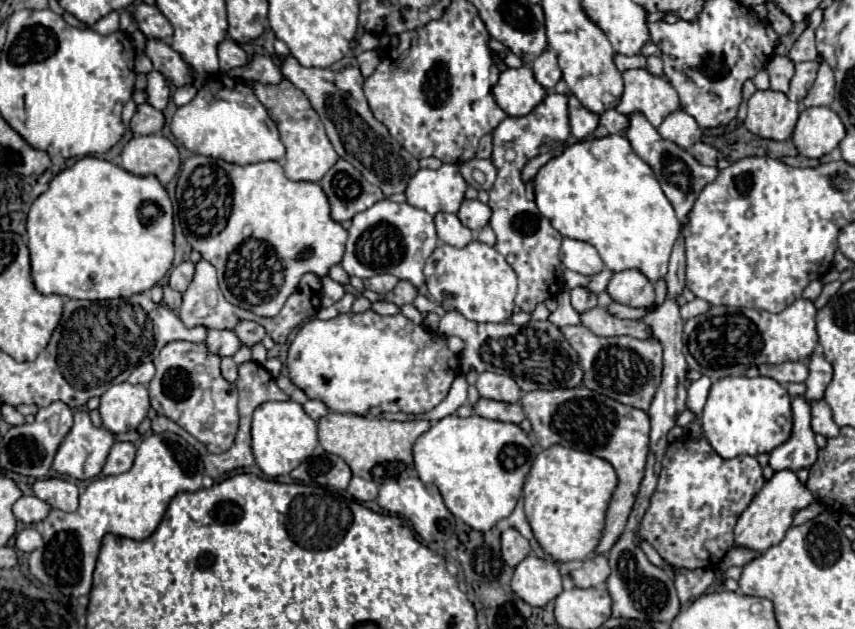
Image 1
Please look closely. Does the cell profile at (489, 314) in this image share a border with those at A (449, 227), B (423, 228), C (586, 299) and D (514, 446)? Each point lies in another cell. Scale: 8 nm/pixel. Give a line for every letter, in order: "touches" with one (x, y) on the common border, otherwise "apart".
A: touches (454, 245)
B: touches (425, 262)
C: apart
D: apart

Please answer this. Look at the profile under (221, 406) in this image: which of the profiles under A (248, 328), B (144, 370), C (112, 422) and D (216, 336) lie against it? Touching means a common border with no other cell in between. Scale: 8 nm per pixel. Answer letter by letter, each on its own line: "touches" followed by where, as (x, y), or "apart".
A: apart
B: touches (154, 372)
C: touches (148, 395)
D: touches (212, 351)

